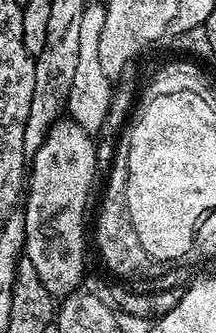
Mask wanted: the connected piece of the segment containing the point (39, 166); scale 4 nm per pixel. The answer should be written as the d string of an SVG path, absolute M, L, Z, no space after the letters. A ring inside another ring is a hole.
M60 119L47 130L47 138L29 161L29 180L25 185L27 209L22 210L27 235L25 256L37 267L41 283L45 283L56 299L66 298L82 286L79 284L83 281L83 216L87 213L87 196L95 181L95 145L91 141L94 141L92 134L86 133L75 120Z

